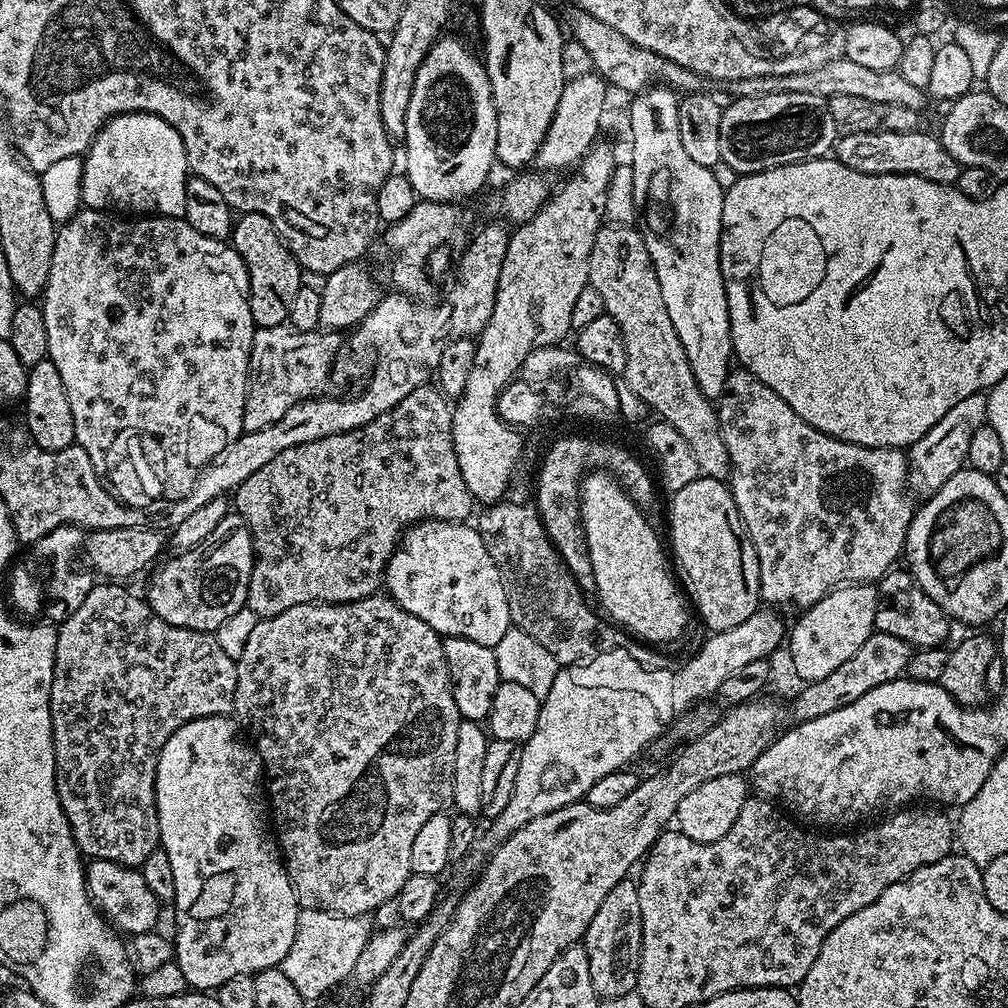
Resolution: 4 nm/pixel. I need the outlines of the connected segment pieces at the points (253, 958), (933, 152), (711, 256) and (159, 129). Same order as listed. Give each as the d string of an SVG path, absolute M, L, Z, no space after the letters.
M231 715L226 716L207 716L206 718L198 718L186 722L178 730L174 730L174 734L170 734L170 738L166 738L166 746L162 746L160 757L158 758L158 766L156 767L156 813L158 814L158 826L160 827L160 847L163 848L166 858L170 858L170 866L174 869L174 894L176 899L174 907L176 907L176 936L174 935L174 962L180 967L184 975L184 983L192 990L215 990L222 986L222 982L230 982L230 978L238 978L239 976L252 976L255 973L266 970L267 968L275 968L280 966L290 948L294 946L295 932L298 930L298 918L301 911L300 903L296 901L296 895L292 889L292 883L288 877L288 869L285 868L282 859L282 853L278 847L277 841L274 839L273 829L270 827L269 817L266 815L266 784L262 777L265 775L264 765L260 755L256 752L255 747L247 739L240 740L242 737L242 729Z
M846 132L836 141L835 159L842 161L850 170L866 174L914 174L930 182L955 185L960 176L961 164L942 146L939 135L928 132Z
M653 86L637 95L636 100L628 108L628 132L632 135L632 159L630 165L633 170L633 194L637 209L642 210L642 235L646 242L646 250L650 250L650 258L654 262L654 270L658 274L658 286L662 286L662 298L666 302L666 314L670 314L670 322L674 322L674 330L678 330L678 338L682 342L682 350L686 350L686 358L690 362L690 370L694 370L694 382L702 390L702 394L709 400L716 402L724 394L724 387L728 381L730 365L733 363L734 353L732 350L732 335L730 334L730 310L726 302L726 286L720 269L720 235L722 234L722 206L724 205L725 190L718 186L711 168L698 166L686 155L682 147L682 137L678 131L678 110L680 109L681 97L673 89L667 86Z
M125 112L108 121L83 157L80 198L85 209L109 214L183 217L190 169L178 130L148 112Z

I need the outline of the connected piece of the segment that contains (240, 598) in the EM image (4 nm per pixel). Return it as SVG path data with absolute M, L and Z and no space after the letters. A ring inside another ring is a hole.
M230 514L222 518L222 522L218 522L218 527L198 546L185 552L172 554L168 561L165 559L151 573L153 576L148 584L147 602L154 610L154 614L158 614L162 622L170 622L170 626L182 626L199 632L215 633L216 629L225 624L231 616L238 614L240 608L247 605L253 559L252 535L246 522L242 517Z

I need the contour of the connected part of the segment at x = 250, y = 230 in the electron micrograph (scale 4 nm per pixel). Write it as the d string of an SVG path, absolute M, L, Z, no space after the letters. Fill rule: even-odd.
M257 212L237 215L232 225L230 243L248 271L247 298L253 324L257 328L273 328L285 323L290 314L290 302L294 302L294 294L298 294L302 286L302 269L283 238L276 233L274 222L270 222L266 214Z

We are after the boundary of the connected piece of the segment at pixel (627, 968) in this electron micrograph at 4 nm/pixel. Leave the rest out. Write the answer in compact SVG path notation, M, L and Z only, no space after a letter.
M629 878L618 882L602 906L594 913L594 919L584 931L582 941L590 958L590 982L594 982L597 996L609 1000L636 991L638 966L642 954L642 906L638 906L637 881Z

